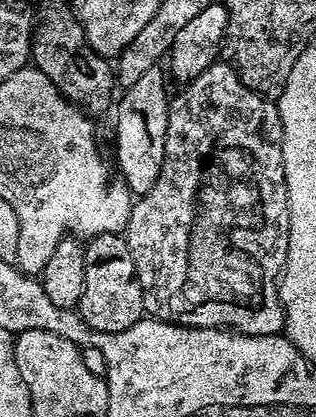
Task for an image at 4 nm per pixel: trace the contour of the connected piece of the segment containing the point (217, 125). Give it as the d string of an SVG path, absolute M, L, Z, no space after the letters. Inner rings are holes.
M225 60L214 62L202 74L195 76L195 80L184 83L183 88L178 90L181 91L172 95L169 104L165 155L159 180L151 192L140 195L134 201L129 223L123 231L127 248L131 248L131 260L135 260L135 272L145 301L145 314L150 318L162 318L165 322L178 322L181 326L219 326L251 336L281 334L285 328L285 310L277 297L279 275L283 269L279 261L279 247L289 229L289 197L283 172L283 124L277 103L247 89L236 70Z

